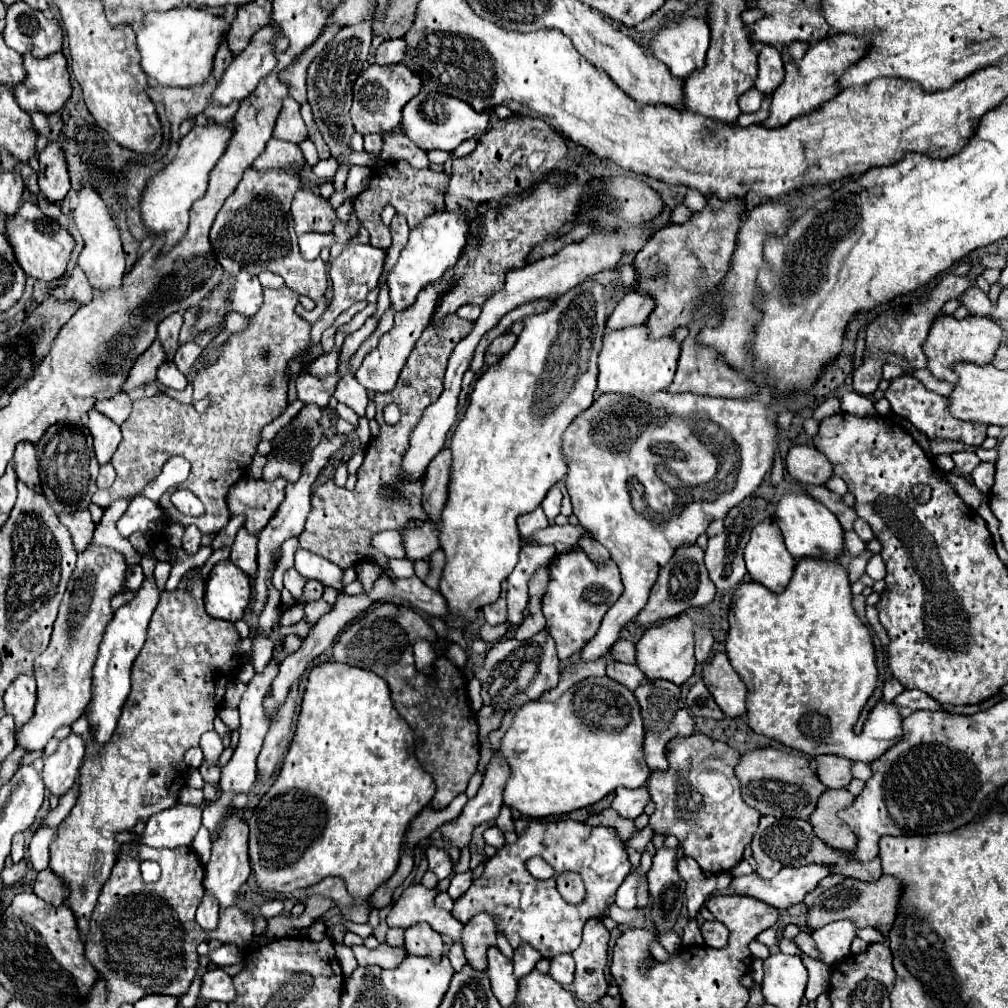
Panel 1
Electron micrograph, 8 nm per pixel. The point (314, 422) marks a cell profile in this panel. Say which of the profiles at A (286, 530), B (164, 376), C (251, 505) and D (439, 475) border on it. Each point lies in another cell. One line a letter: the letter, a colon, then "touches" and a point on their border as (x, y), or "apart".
A: touches (305, 463)
B: apart
C: touches (274, 480)
D: apart

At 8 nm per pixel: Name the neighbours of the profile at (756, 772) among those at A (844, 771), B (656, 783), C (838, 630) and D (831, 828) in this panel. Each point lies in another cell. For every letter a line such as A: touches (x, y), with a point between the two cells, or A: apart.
A: touches (817, 775)
B: touches (740, 788)
C: touches (803, 753)
D: touches (816, 804)

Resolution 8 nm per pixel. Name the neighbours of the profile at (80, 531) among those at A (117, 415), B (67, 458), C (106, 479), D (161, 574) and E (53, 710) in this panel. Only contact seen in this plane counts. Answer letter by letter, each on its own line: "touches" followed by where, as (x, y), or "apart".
A: apart
B: touches (73, 511)
C: apart
D: apart
E: touches (85, 549)

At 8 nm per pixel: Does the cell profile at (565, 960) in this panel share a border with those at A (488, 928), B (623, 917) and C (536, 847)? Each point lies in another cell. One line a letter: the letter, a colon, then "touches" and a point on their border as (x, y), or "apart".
A: apart
B: apart
C: touches (560, 953)

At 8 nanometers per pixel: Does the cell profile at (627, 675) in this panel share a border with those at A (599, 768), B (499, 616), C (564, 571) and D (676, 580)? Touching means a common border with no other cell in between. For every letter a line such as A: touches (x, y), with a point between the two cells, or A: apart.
A: touches (619, 683)
B: apart
C: apart
D: apart

